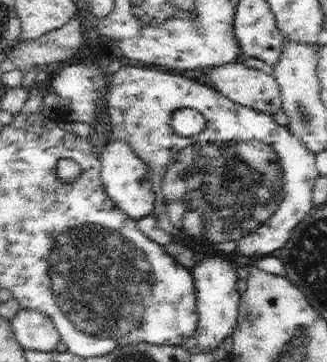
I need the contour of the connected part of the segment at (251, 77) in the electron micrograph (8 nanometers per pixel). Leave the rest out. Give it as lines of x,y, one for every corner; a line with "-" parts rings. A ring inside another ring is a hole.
242,59
209,70
206,79
238,104
270,114
283,110
283,95
273,73
251,68

